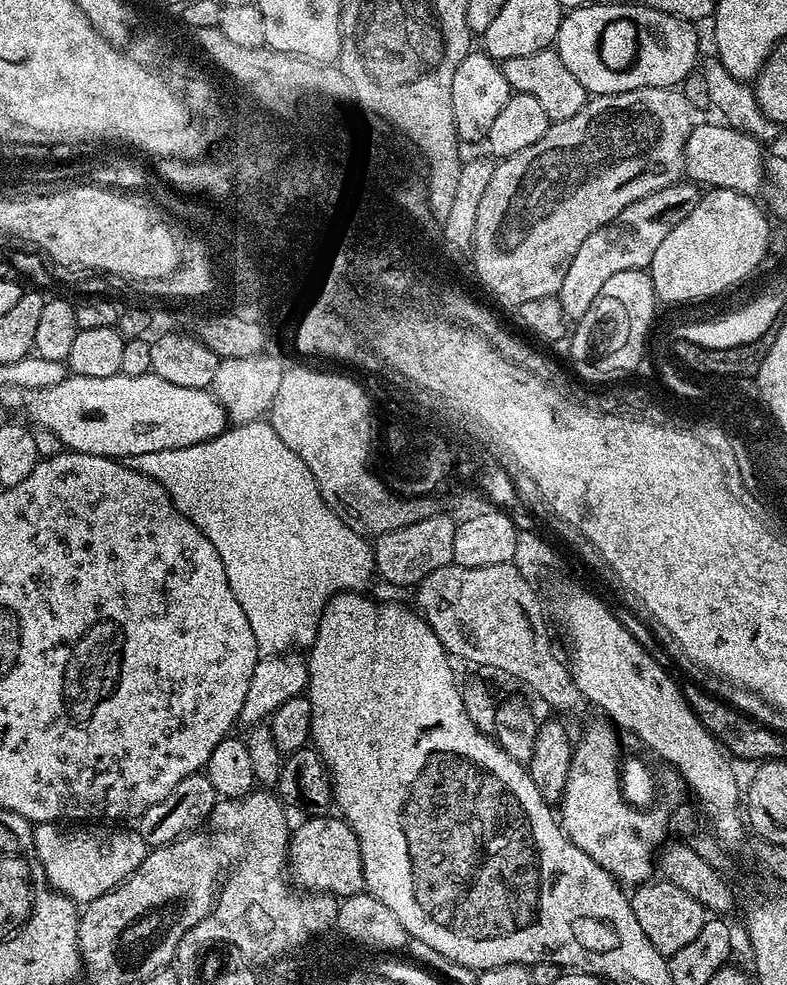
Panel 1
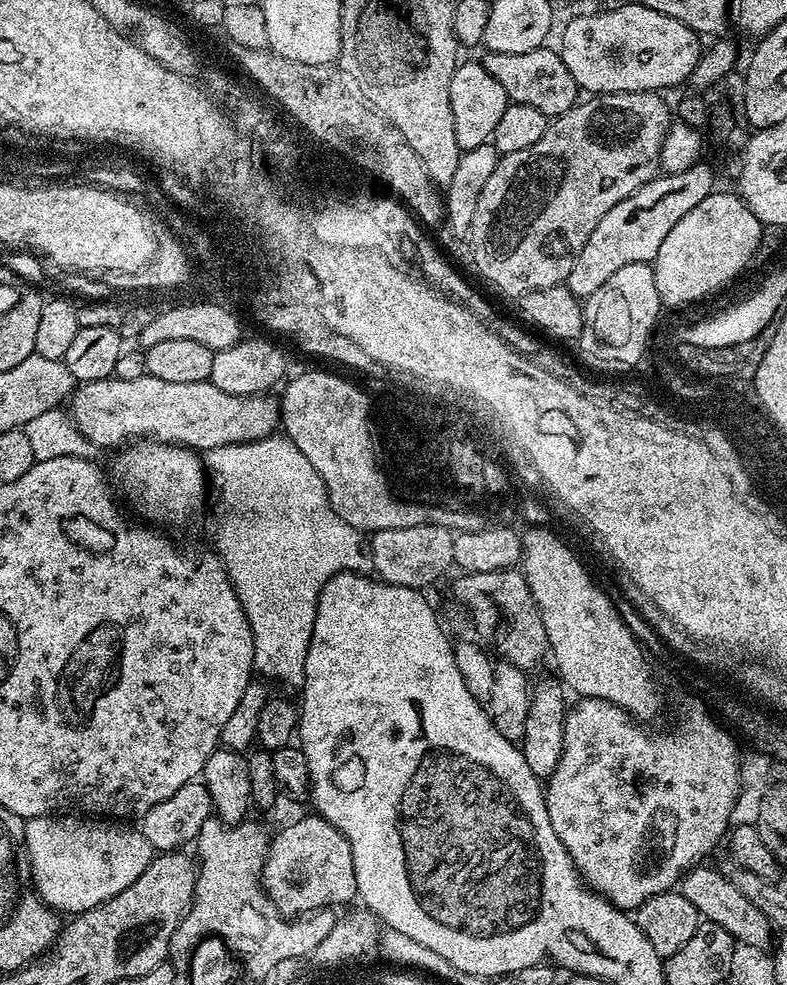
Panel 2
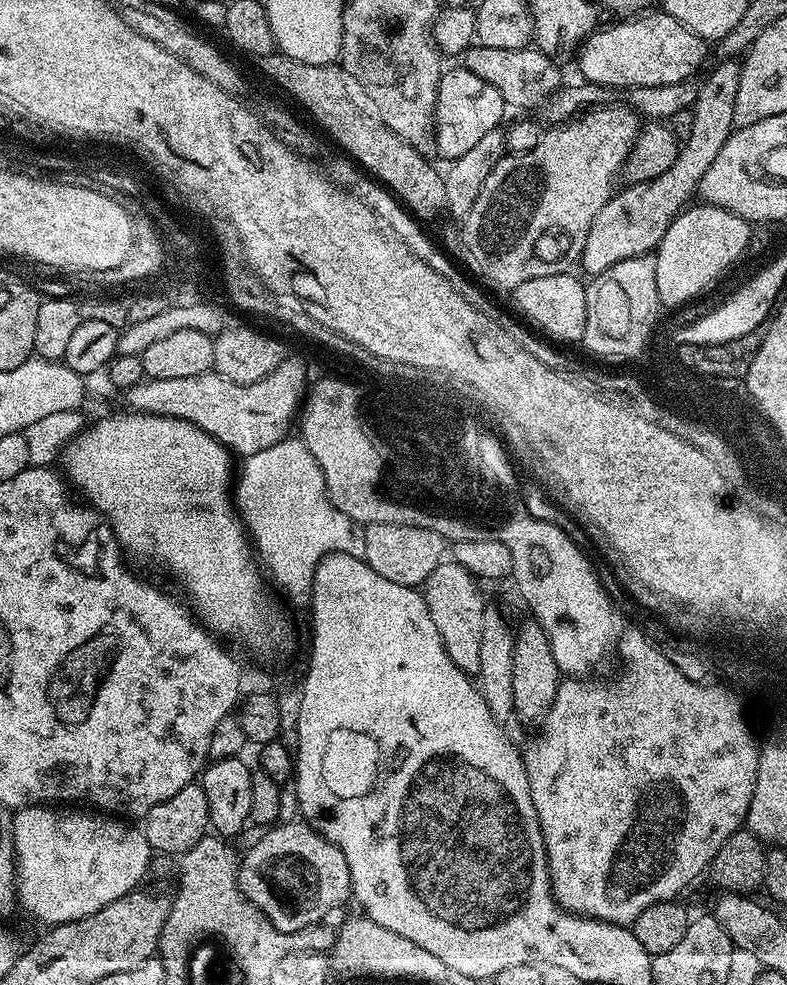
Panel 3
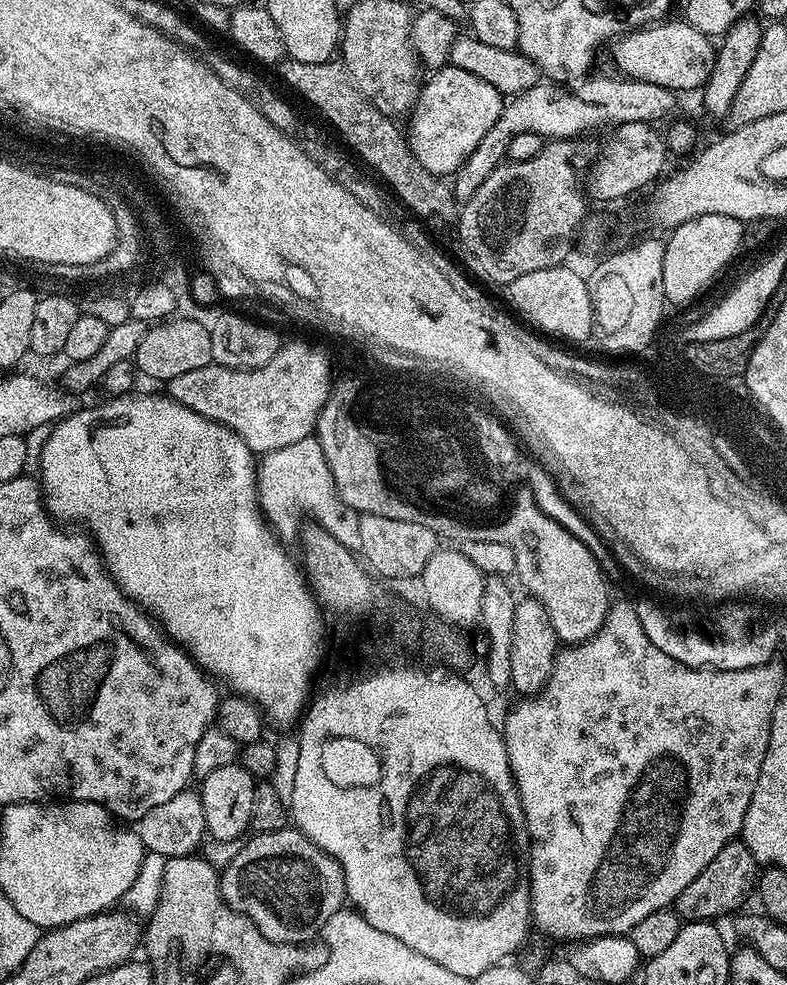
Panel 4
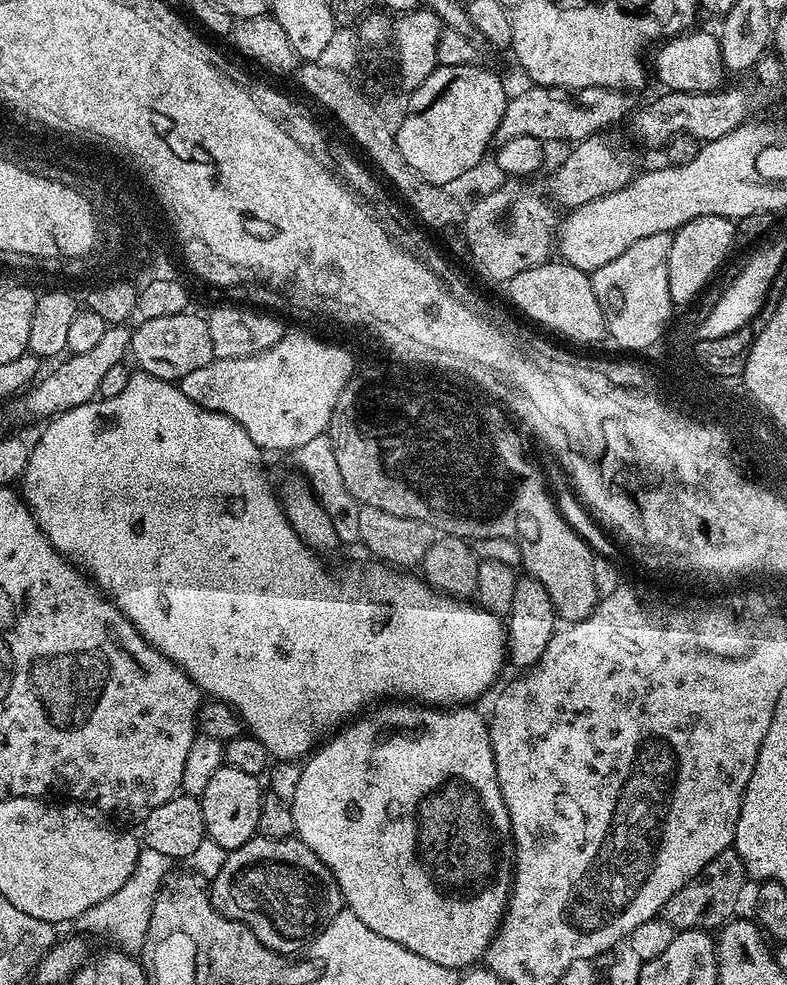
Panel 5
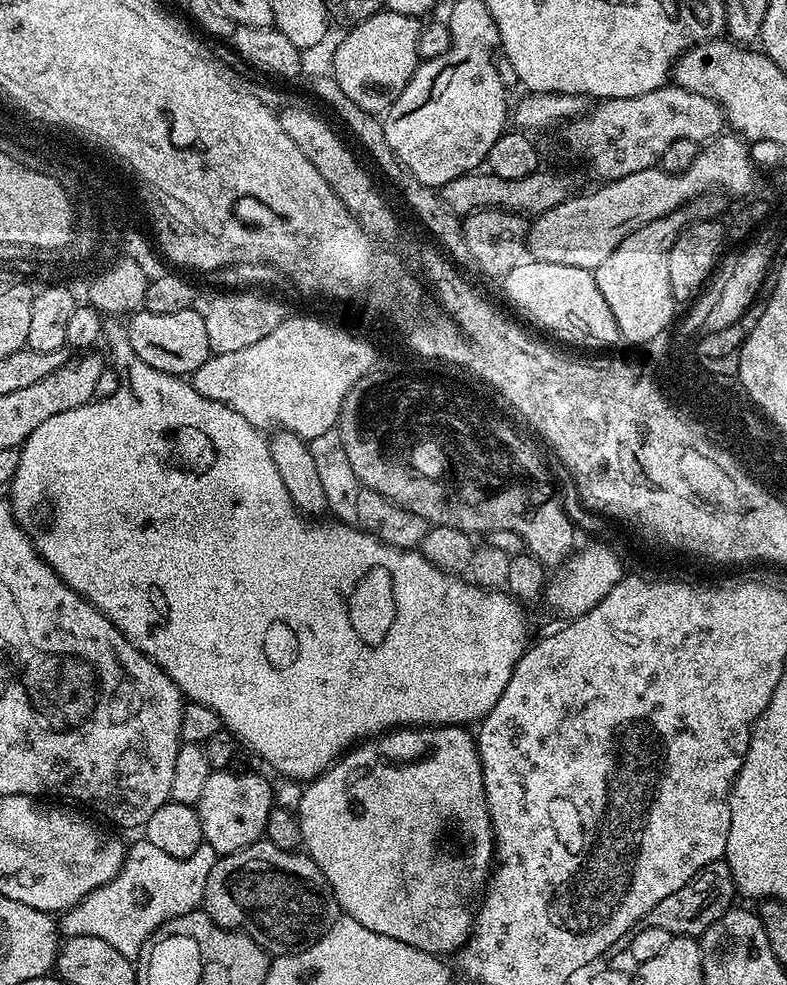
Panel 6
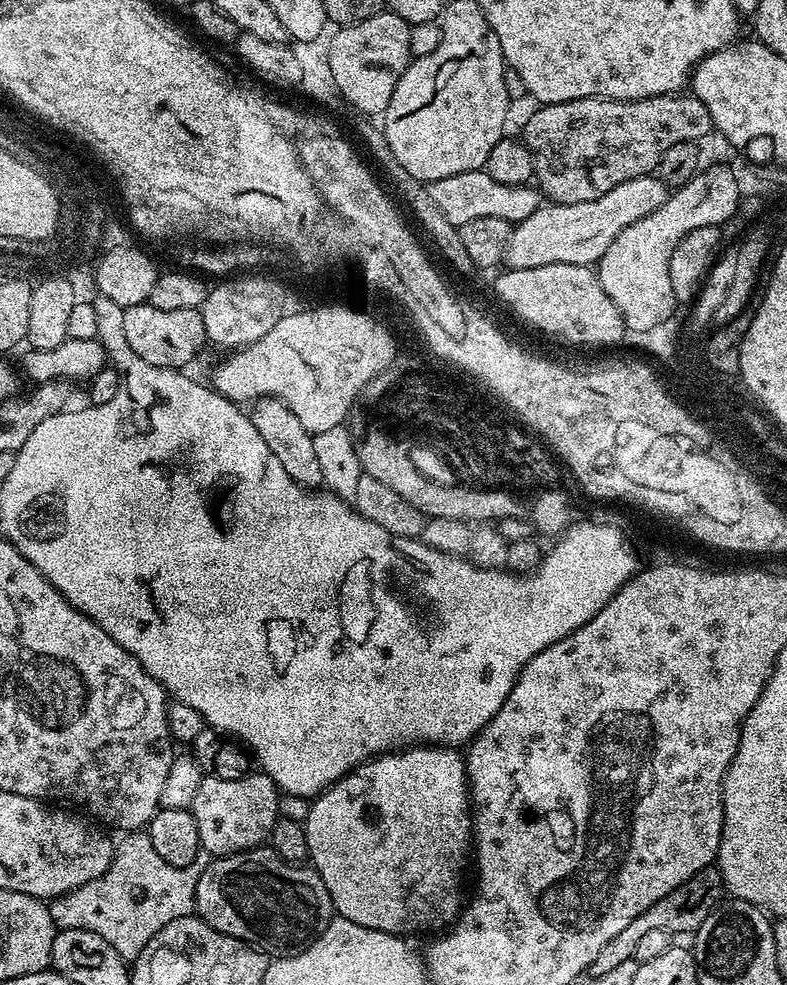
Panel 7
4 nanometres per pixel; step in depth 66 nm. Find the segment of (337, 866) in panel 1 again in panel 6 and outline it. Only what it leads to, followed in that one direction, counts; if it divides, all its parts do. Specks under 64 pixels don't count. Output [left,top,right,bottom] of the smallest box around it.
[202,838,341,957]

